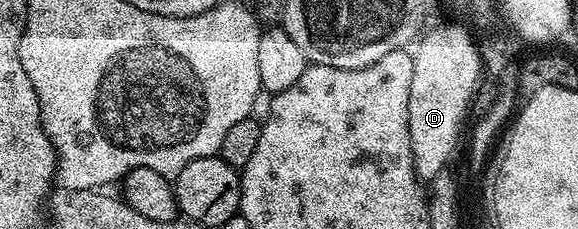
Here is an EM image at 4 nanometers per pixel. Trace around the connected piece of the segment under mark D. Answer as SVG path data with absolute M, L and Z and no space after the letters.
M446 22L429 30L430 27L413 47L412 88L408 91L408 132L414 171L426 184L447 169L450 157L457 152L462 121L470 110L478 77L484 74L482 56L478 53L475 35L469 29L466 31L454 22Z

